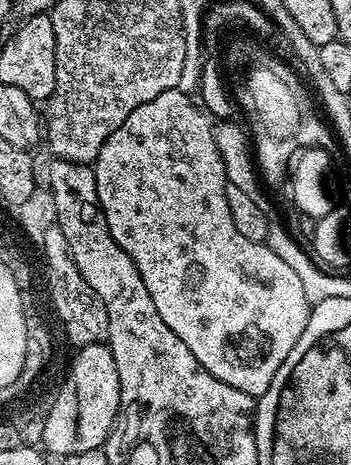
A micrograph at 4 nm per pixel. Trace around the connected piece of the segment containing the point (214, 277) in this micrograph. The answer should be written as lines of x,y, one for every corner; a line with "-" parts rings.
176,88
164,91
156,95
156,99
136,107
136,111
132,111
132,115
128,115
128,119
124,119
124,123
120,123
120,127
116,127
112,135
108,135
104,147
100,147
100,155
92,162
96,175
96,195
100,199
104,219
108,223
108,231
112,231
112,239
120,243
128,259
132,259
136,271
140,271
140,279
144,279
144,287
148,287
148,295
152,295
152,303
156,303
160,319
164,319
164,323
172,327
176,335
180,335
180,343
188,346
188,351
196,355
196,359
213,377
257,399
264,395
264,391
268,391
280,363
288,359
288,351
292,351
292,347
296,347
296,339
304,335
312,303
304,295
304,283
300,283
296,271
292,271
292,267
288,267
288,263
284,263
284,259
280,259
280,255
276,255
276,251
272,251
269,244
244,239
244,235
236,231
236,223
232,223
232,211
228,211
228,182
226,168
218,150
218,137
210,126
211,118
199,108
196,101
194,106
193,100
195,101
195,98
191,94

